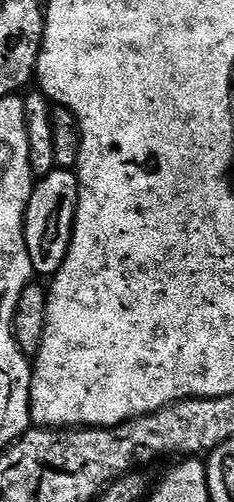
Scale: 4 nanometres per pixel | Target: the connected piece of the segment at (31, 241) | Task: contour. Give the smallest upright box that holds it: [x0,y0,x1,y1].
[23,169,79,277]

